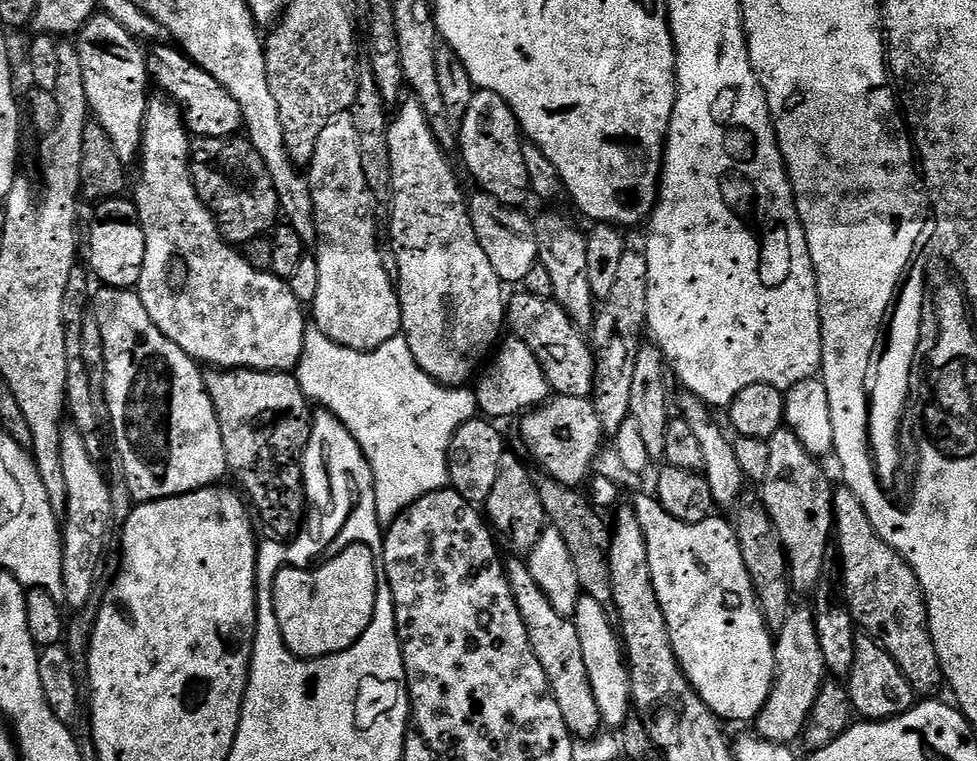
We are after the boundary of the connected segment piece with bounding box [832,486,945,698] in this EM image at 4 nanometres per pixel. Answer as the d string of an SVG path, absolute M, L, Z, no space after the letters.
M846 486L832 494L834 540L840 544L840 560L844 563L842 591L852 618L867 635L882 645L894 658L900 673L913 693L928 698L945 683L936 647L928 629L928 607L918 578L904 557L899 556L876 533L862 502Z

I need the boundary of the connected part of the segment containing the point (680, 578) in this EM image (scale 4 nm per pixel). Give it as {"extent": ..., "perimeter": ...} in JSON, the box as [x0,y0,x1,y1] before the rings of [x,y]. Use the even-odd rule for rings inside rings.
{"extent":[650,514,776,721],"perimeter":[[[660,514],[656,524],[660,528],[676,527],[676,533],[671,536],[670,533],[664,532],[661,536],[652,536],[650,540],[650,548],[655,555],[651,557],[652,565],[652,581],[654,582],[654,590],[658,594],[658,602],[662,606],[662,614],[666,618],[666,626],[670,630],[670,646],[676,655],[678,666],[684,672],[685,678],[690,682],[690,686],[698,694],[698,698],[702,698],[702,702],[706,702],[706,706],[715,716],[719,716],[721,721],[728,720],[748,720],[755,721],[757,714],[762,710],[762,706],[766,706],[766,698],[772,689],[772,682],[775,679],[776,667],[774,666],[774,636],[767,624],[764,623],[764,616],[760,613],[760,603],[756,600],[756,591],[752,588],[752,579],[746,570],[746,562],[744,561],[744,552],[740,549],[740,543],[736,537],[735,527],[731,523],[728,524],[724,520],[716,520],[717,518],[709,518],[698,522],[697,524],[688,524],[685,522],[678,523],[672,516]]]}

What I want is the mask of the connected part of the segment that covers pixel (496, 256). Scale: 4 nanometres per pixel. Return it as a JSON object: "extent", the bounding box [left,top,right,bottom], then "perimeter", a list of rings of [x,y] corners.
{"extent":[467,191,538,285],"perimeter":[[[482,191],[467,201],[468,213],[474,226],[474,234],[478,234],[478,242],[482,250],[486,250],[486,258],[490,258],[490,266],[494,266],[494,274],[505,285],[523,285],[524,279],[531,268],[537,264],[538,242],[534,238],[532,220],[523,216],[523,211],[508,208],[493,196]]]}

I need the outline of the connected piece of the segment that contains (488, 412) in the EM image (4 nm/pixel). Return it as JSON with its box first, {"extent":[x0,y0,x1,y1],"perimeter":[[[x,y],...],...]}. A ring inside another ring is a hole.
{"extent":[474,336,552,420],"perimeter":[[[513,336],[507,337],[497,349],[495,356],[479,375],[477,386],[474,386],[477,409],[485,417],[499,420],[498,418],[518,413],[521,415],[541,406],[549,399],[552,391],[548,379],[543,374],[541,364],[534,357],[533,351],[524,342]]]}

